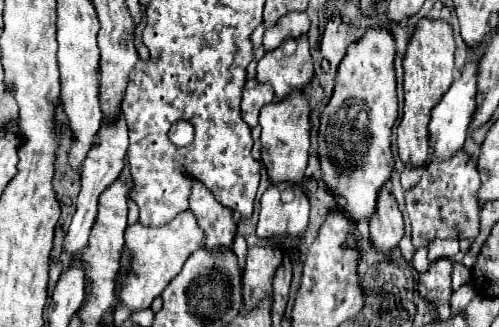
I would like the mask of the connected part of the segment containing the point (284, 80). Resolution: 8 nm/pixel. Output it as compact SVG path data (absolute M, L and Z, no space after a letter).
M298 38L298 48L292 56L284 56L282 48L270 50L258 62L256 80L270 82L276 98L284 98L290 90L304 90L312 80L314 66L308 48L308 38Z

